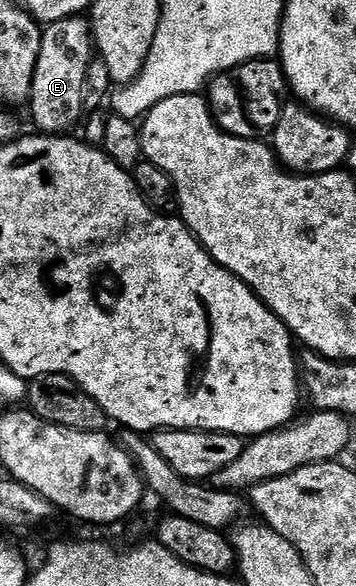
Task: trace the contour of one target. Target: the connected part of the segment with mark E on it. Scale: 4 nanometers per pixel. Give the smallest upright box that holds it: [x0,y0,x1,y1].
[27,16,95,135]

